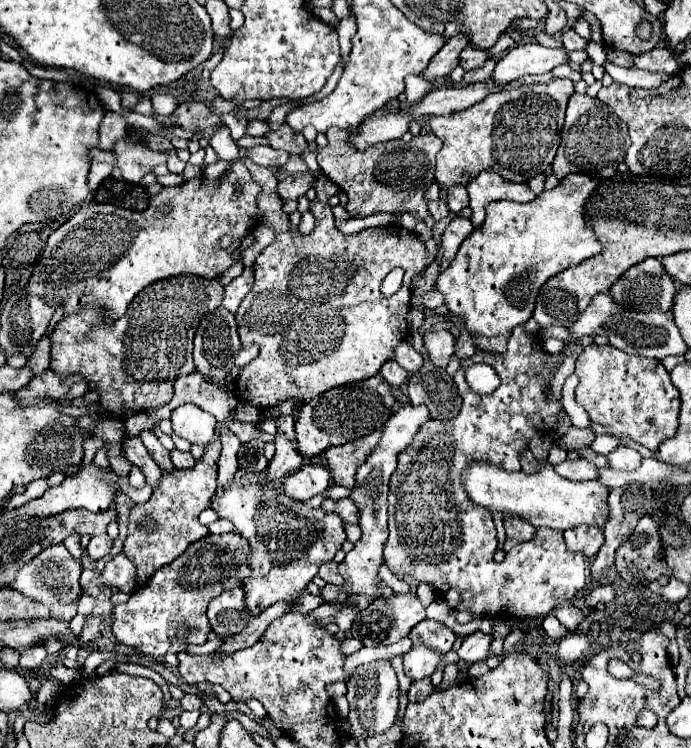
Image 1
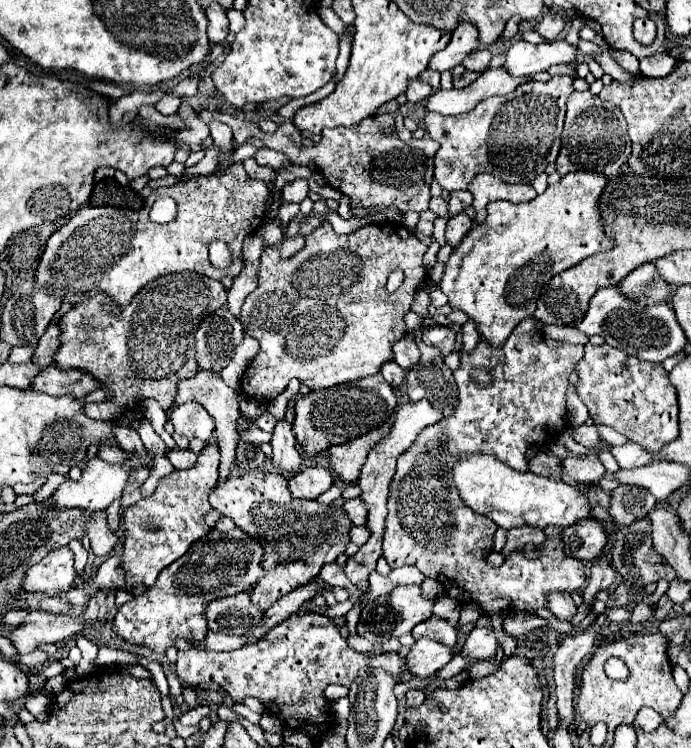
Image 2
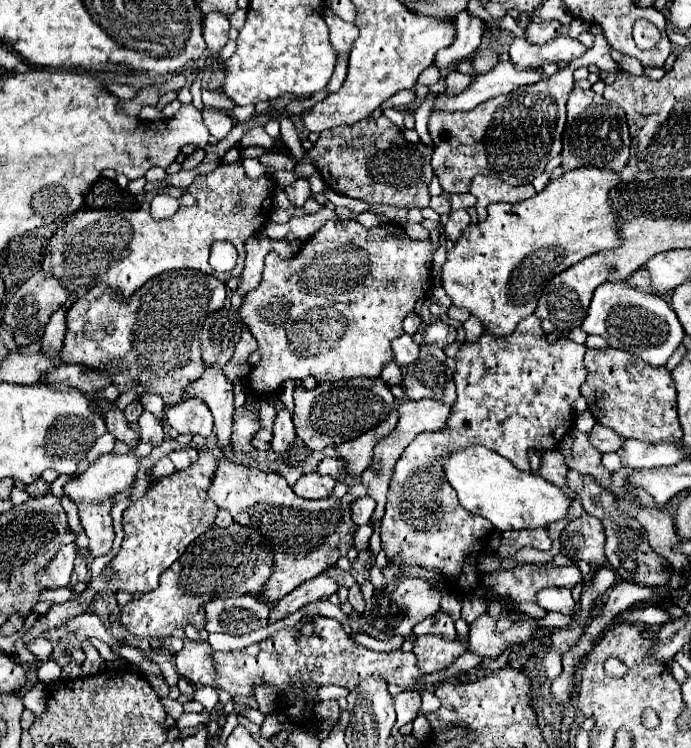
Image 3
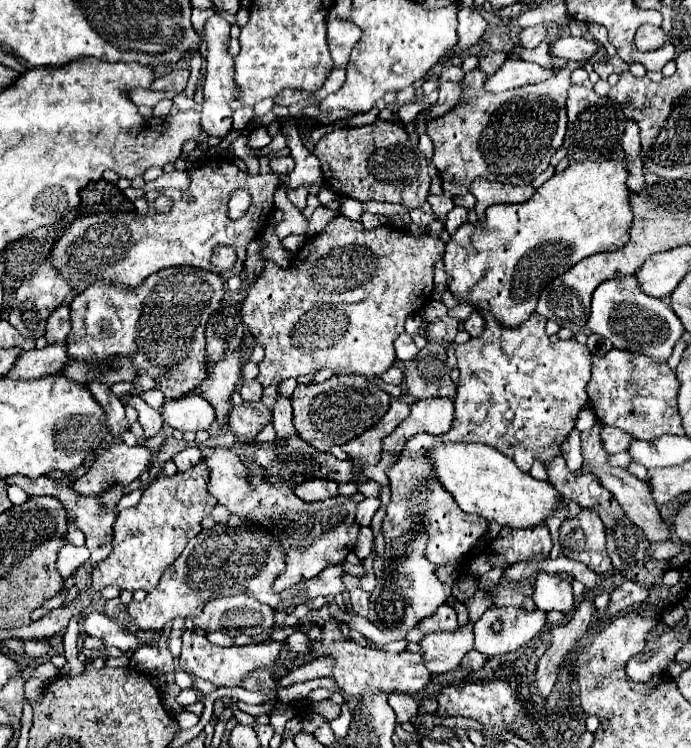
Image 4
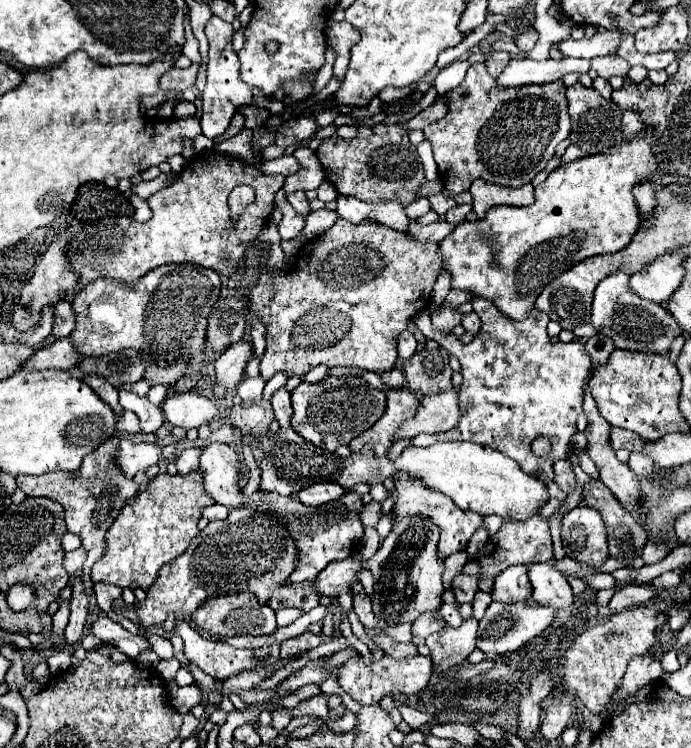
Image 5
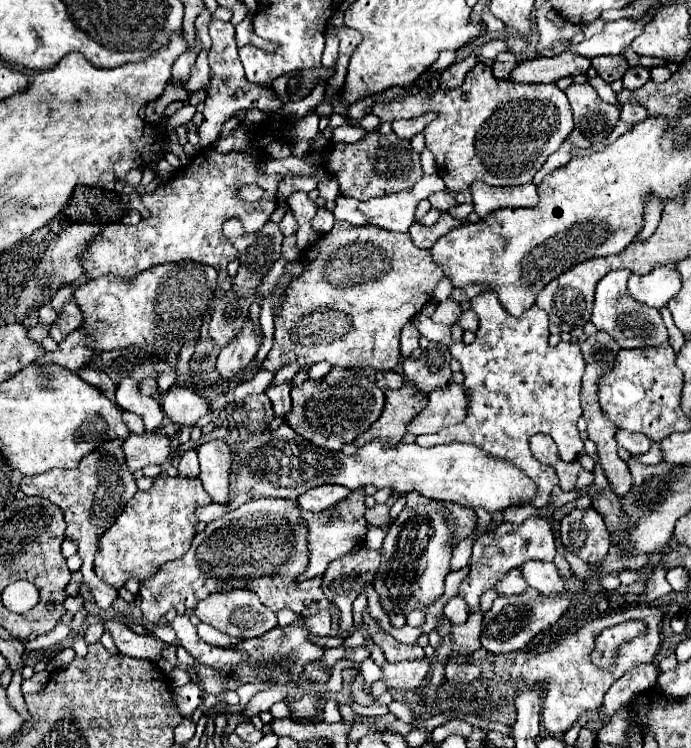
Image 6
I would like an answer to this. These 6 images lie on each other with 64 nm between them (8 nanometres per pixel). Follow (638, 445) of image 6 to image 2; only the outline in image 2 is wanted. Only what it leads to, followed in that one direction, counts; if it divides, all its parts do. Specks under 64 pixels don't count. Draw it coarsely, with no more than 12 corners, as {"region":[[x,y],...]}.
{"region":[[582,424],[574,440],[586,448],[598,446],[596,426]]}

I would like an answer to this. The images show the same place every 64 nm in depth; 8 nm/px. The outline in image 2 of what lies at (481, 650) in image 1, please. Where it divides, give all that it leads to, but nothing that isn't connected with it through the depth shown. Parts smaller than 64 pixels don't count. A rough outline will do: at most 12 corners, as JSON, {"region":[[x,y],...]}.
{"region":[[474,626],[460,654],[472,660],[496,656],[494,630]]}

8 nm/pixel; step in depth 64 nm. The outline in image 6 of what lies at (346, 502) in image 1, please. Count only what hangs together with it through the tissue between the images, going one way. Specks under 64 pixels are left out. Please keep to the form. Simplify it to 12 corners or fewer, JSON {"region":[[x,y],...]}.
{"region":[[376,504],[366,510],[366,522],[380,526],[388,520],[390,508]]}

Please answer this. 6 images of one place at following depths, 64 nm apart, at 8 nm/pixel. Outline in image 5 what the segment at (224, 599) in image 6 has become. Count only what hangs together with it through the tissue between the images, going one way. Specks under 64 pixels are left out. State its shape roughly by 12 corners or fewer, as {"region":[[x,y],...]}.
{"region":[[252,592],[214,596],[192,614],[220,636],[276,630]]}

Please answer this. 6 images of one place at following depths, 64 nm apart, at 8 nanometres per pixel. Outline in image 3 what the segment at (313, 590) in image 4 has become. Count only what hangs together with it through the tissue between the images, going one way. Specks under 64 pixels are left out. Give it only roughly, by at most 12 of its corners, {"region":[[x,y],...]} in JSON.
{"region":[[326,574],[294,588],[270,608],[268,624],[328,598],[338,584]]}

